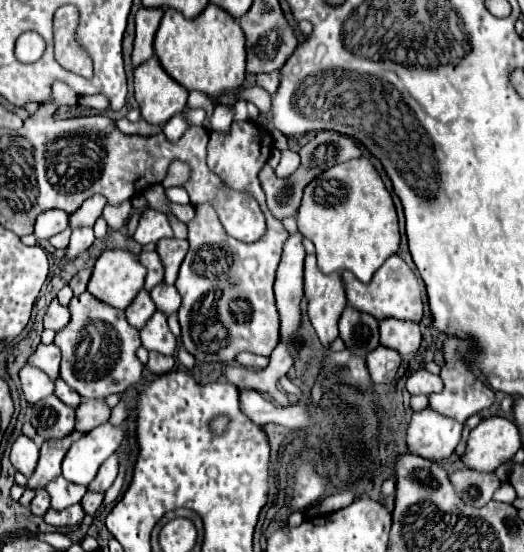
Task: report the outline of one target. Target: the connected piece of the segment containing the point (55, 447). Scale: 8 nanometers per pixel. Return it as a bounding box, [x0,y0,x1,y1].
[29,430,83,488]

